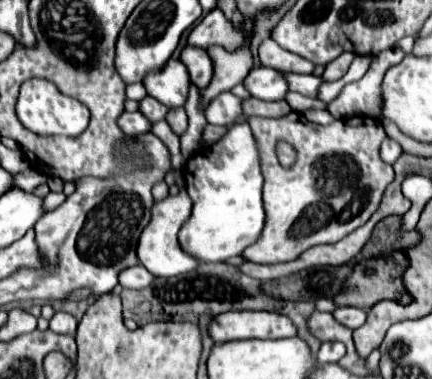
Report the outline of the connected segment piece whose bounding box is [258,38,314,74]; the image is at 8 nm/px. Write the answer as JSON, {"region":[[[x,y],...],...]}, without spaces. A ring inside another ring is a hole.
{"region":[[[266,38],[258,46],[258,58],[264,66],[284,70],[284,72],[300,72],[300,74],[312,74],[314,64],[280,48],[272,38]]]}

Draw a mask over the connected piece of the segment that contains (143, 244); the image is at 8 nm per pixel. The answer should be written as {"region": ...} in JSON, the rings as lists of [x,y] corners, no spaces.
{"region":[[[180,173],[177,175],[176,183],[180,189],[178,196],[166,196],[164,200],[154,202],[150,224],[142,230],[142,236],[140,236],[138,248],[136,248],[140,264],[146,266],[148,272],[152,272],[154,276],[178,276],[178,274],[190,272],[198,266],[198,260],[192,258],[190,254],[184,254],[182,248],[178,246],[178,230],[182,228],[182,222],[190,216],[192,202],[188,198],[183,177]]]}

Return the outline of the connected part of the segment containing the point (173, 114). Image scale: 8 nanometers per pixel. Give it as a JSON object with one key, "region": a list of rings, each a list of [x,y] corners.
{"region":[[[174,108],[174,110],[170,110],[170,112],[166,114],[166,120],[168,120],[168,124],[172,126],[172,130],[174,130],[178,136],[182,136],[182,134],[186,132],[186,128],[188,128],[188,116],[186,116],[184,108]]]}

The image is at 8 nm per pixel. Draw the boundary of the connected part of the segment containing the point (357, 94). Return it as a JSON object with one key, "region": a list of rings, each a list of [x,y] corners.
{"region":[[[384,50],[378,56],[374,56],[370,70],[358,82],[348,84],[346,90],[342,90],[338,98],[328,104],[328,112],[334,114],[334,118],[346,118],[354,114],[380,118],[380,110],[382,110],[380,86],[384,72],[390,66],[400,64],[402,58],[404,58],[402,50]]]}

